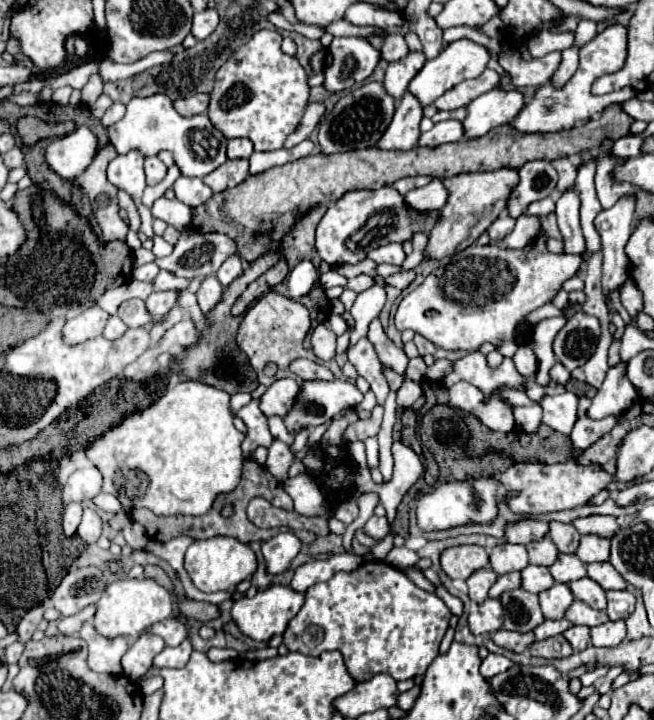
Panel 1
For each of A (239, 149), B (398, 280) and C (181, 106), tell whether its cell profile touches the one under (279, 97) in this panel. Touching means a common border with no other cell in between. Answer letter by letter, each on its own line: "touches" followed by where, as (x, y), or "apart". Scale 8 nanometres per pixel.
A: touches (244, 137)
B: apart
C: touches (208, 103)

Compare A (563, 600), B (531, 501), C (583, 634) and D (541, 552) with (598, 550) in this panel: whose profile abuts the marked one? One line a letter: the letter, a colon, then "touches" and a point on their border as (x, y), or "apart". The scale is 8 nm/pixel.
A: apart
B: apart
C: apart
D: apart

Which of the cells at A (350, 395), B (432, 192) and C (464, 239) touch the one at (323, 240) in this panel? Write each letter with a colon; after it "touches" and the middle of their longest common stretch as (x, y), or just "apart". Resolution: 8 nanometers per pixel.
A: apart
B: touches (414, 210)
C: touches (433, 223)

